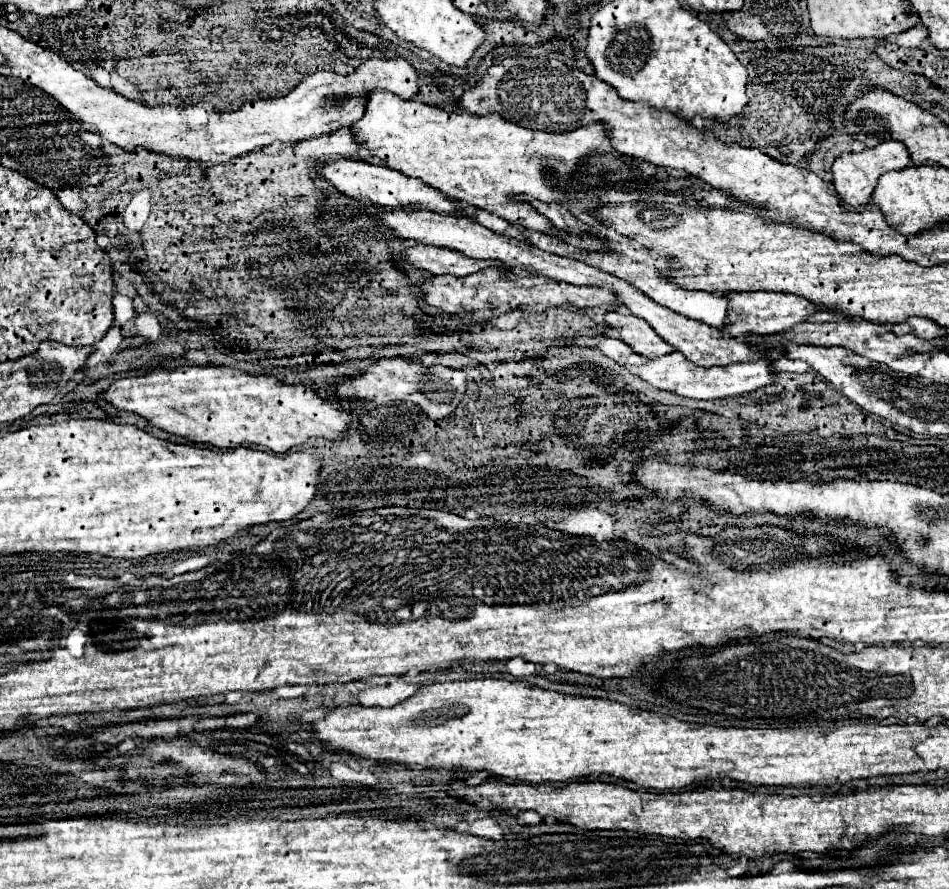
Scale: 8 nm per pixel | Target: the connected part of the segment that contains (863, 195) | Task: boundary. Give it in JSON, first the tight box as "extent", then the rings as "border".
{"extent":[832,141,910,209],"border":[[[884,141],[872,149],[864,149],[862,153],[844,153],[840,157],[836,157],[834,165],[832,165],[832,175],[834,175],[834,185],[836,191],[840,195],[840,199],[850,205],[852,209],[860,209],[864,205],[870,203],[872,199],[872,191],[876,189],[878,177],[886,171],[902,171],[906,167],[910,167],[910,153],[904,147],[904,143],[898,141]]]}

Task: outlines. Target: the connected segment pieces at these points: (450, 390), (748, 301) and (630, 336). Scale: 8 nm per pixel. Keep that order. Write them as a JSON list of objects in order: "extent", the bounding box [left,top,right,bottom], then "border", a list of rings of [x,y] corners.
[{"extent":[336,357,466,421],"border":[[[392,357],[392,359],[376,359],[374,365],[362,375],[362,377],[354,377],[354,379],[346,379],[340,385],[336,385],[336,395],[338,397],[346,397],[346,399],[368,399],[374,401],[376,405],[392,405],[396,401],[410,401],[414,405],[418,405],[432,421],[436,419],[444,419],[448,417],[464,399],[466,393],[466,373],[458,371],[458,369],[450,369],[450,367],[428,367],[424,369],[422,363],[414,363],[406,357]]]},{"extent":[724,291,818,337],"border":[[[748,291],[748,293],[726,293],[728,299],[728,313],[726,313],[726,325],[724,329],[732,337],[744,337],[748,333],[758,335],[772,335],[786,329],[792,329],[796,323],[802,323],[806,317],[814,315],[818,309],[808,303],[808,299],[798,295],[782,295],[774,291]]]},{"extent":[604,311,672,359],"border":[[[610,311],[604,315],[604,321],[612,329],[612,335],[618,335],[618,339],[630,345],[638,355],[654,359],[672,353],[672,347],[668,347],[668,343],[664,343],[648,323],[644,323],[644,319],[636,319],[630,313]]]}]

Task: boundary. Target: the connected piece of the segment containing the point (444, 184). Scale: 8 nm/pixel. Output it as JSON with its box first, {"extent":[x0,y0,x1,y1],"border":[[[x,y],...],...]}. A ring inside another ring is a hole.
{"extent":[350,89,614,231],"border":[[[382,89],[366,95],[366,111],[350,131],[370,157],[384,161],[390,169],[418,177],[452,199],[466,201],[510,223],[536,231],[548,231],[548,219],[538,215],[530,203],[514,201],[514,197],[528,195],[548,203],[574,203],[580,213],[588,213],[598,207],[596,201],[608,187],[578,189],[572,183],[578,161],[594,151],[614,153],[602,123],[592,123],[592,127],[580,127],[570,133],[546,133],[518,127],[496,113],[486,116],[466,111],[446,113],[440,107],[404,101]],[[544,165],[550,165],[554,173],[546,175]]]}

